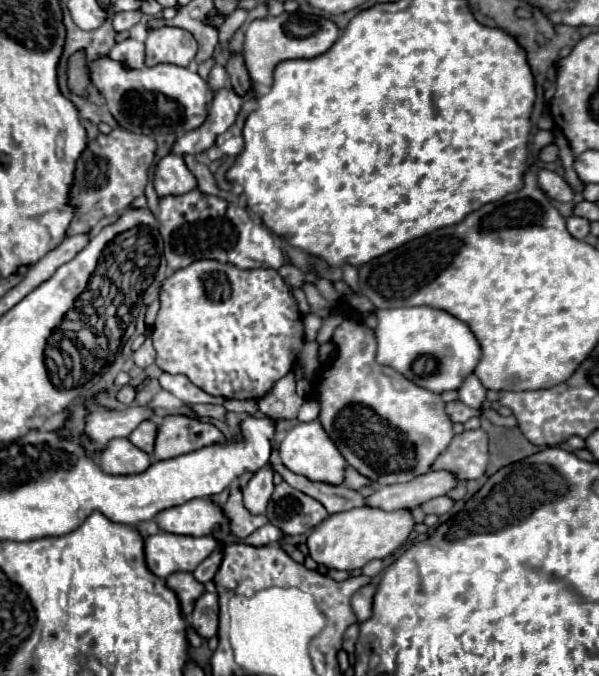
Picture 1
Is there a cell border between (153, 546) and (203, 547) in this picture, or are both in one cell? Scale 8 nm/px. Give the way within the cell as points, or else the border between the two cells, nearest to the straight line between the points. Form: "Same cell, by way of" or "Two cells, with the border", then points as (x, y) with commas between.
Same cell, by way of (165, 546), (199, 557)

